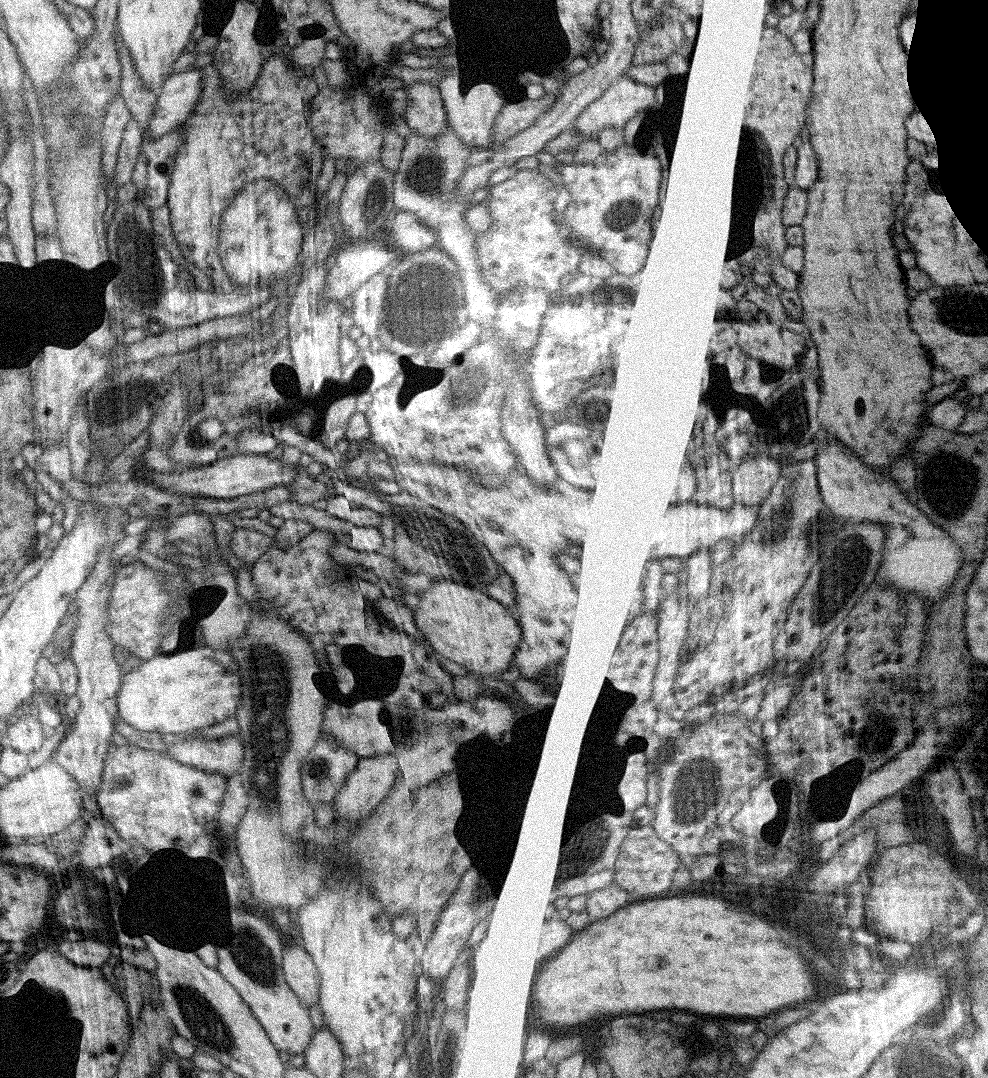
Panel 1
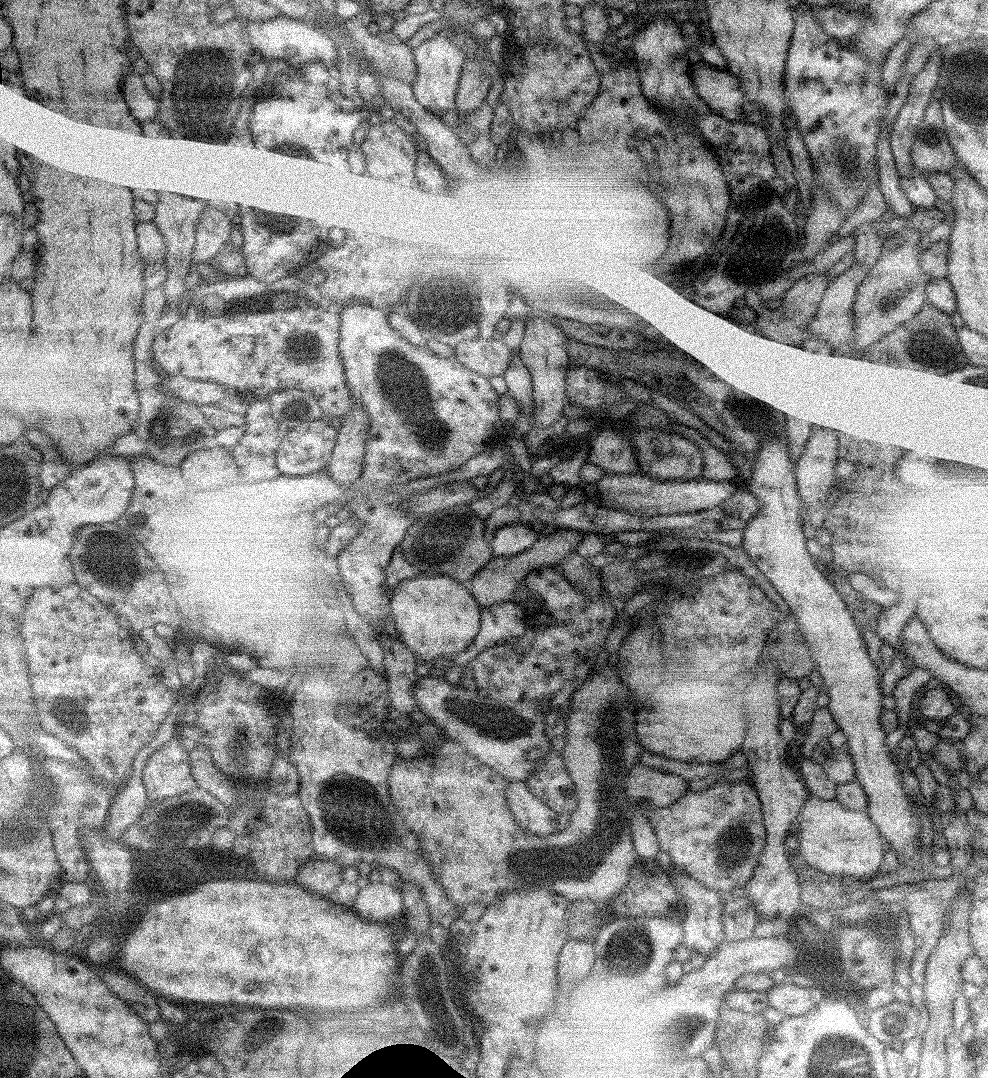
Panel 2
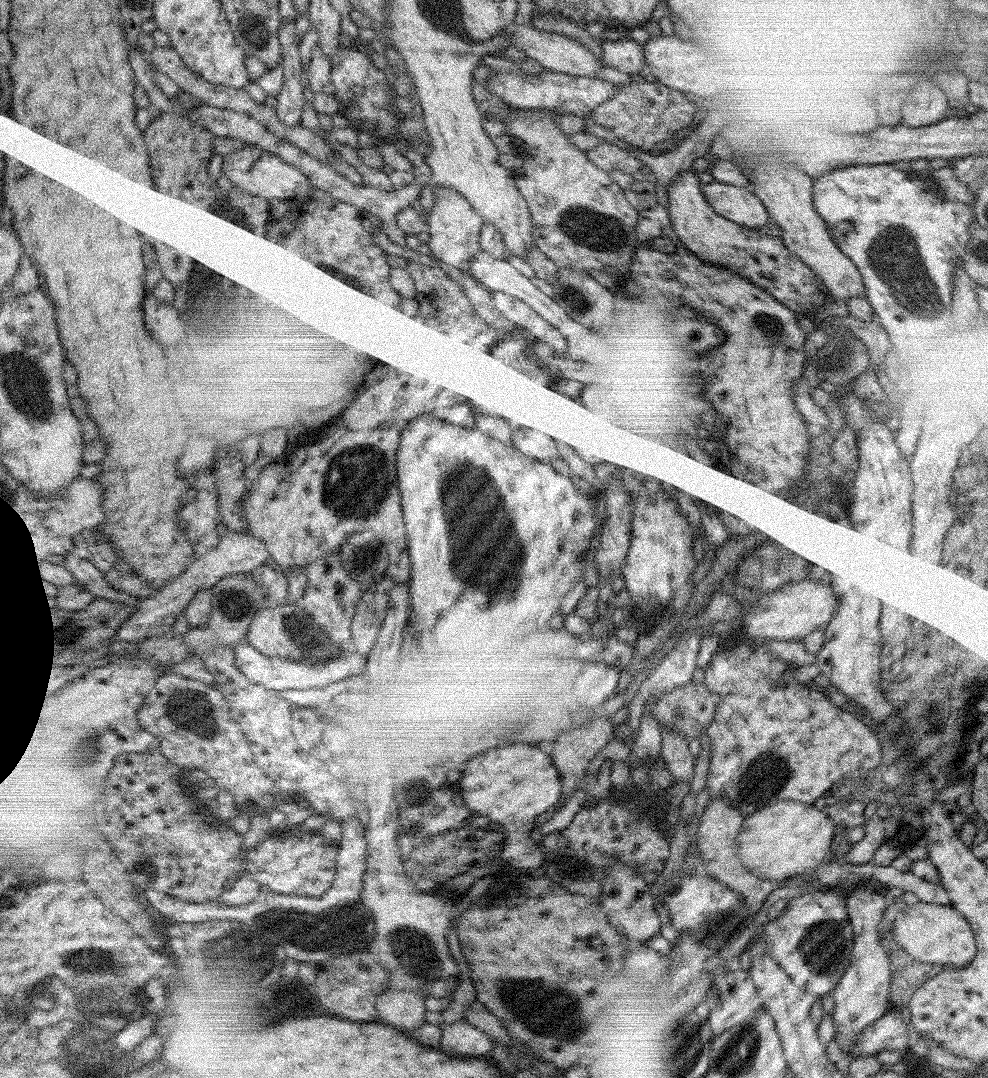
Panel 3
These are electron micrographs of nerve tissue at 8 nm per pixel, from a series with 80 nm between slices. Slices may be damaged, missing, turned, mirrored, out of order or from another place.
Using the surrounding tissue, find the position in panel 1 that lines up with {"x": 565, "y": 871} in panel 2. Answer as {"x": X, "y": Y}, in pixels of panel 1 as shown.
{"x": 314, "y": 871}

